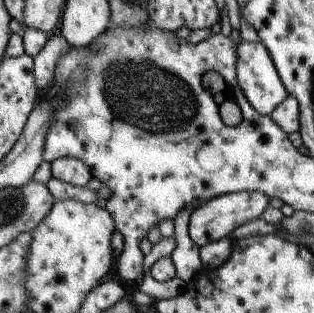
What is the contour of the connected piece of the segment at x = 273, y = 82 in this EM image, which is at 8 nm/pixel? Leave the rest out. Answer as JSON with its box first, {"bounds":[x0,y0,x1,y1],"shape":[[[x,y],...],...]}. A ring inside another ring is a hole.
{"bounds":[236,40,288,115],"shape":[[[238,40],[236,82],[248,104],[261,115],[269,115],[288,96],[268,51],[260,41]]]}

